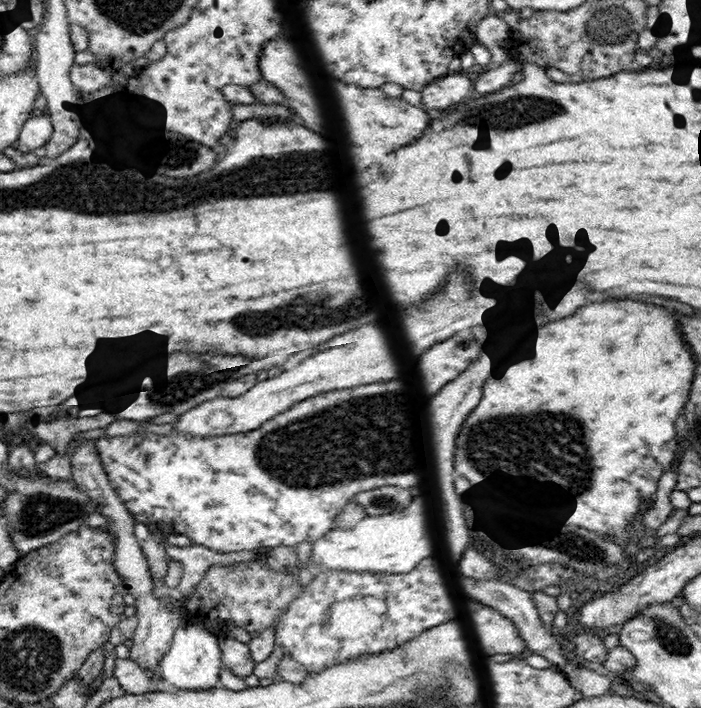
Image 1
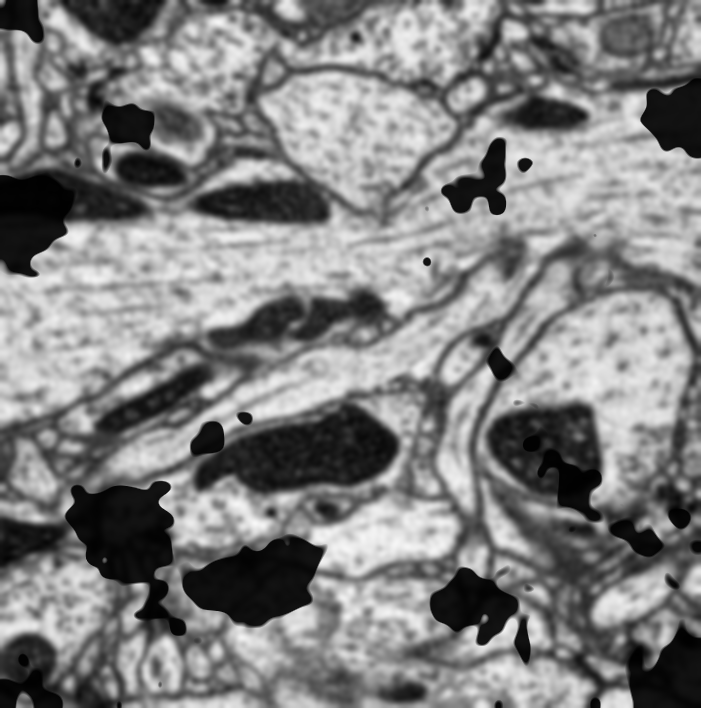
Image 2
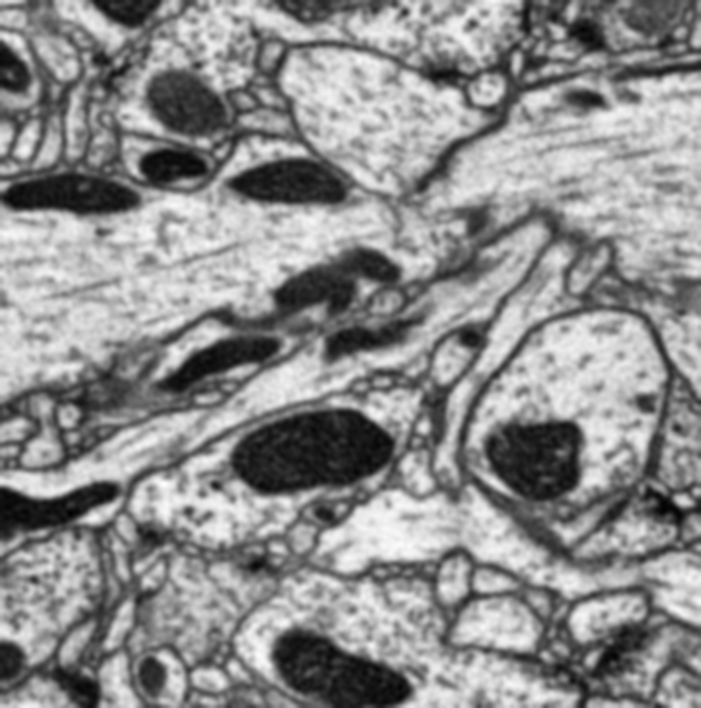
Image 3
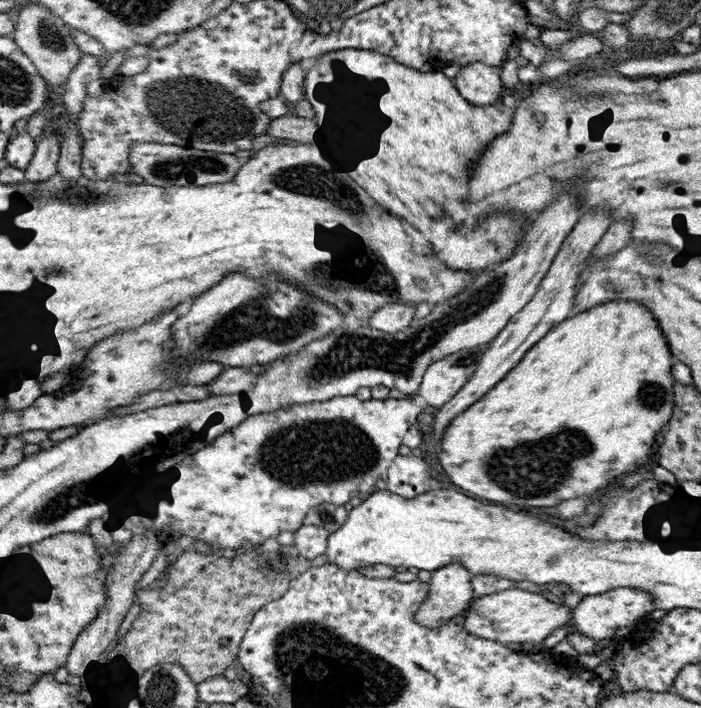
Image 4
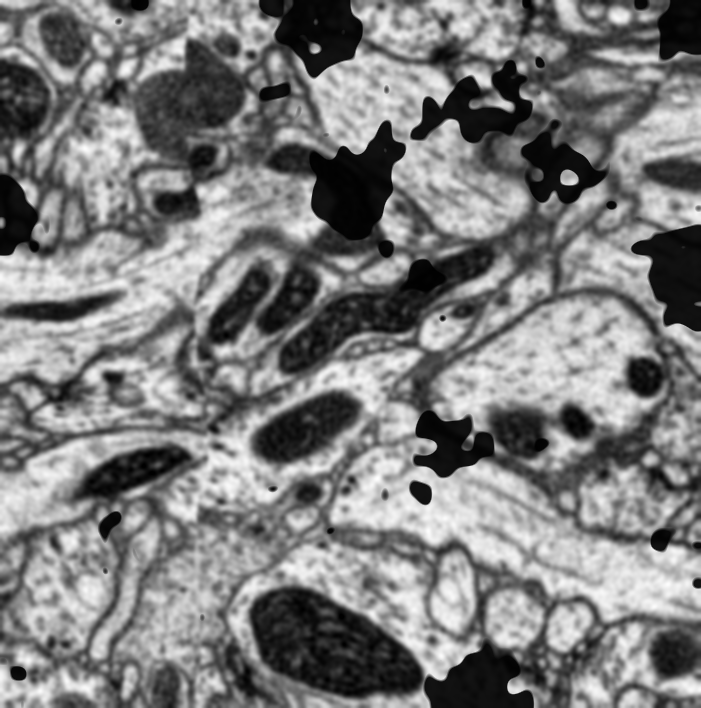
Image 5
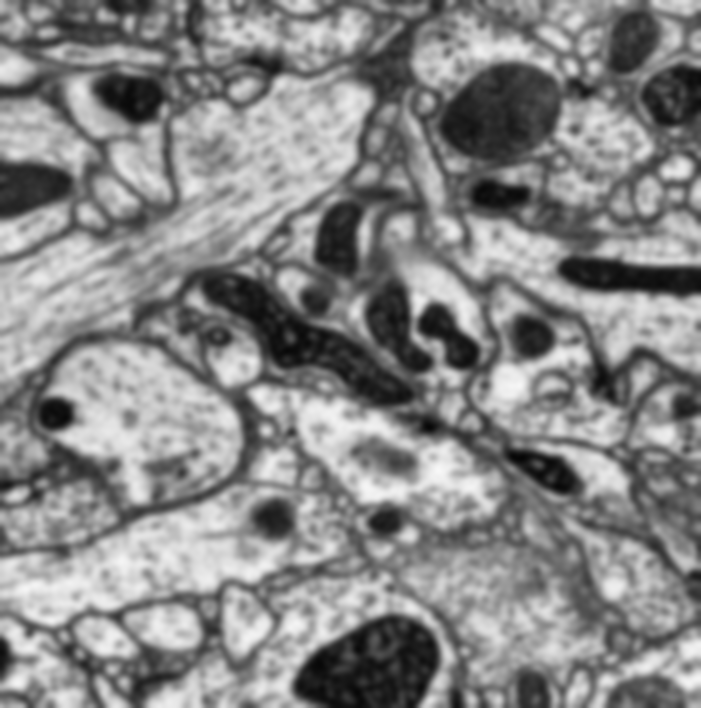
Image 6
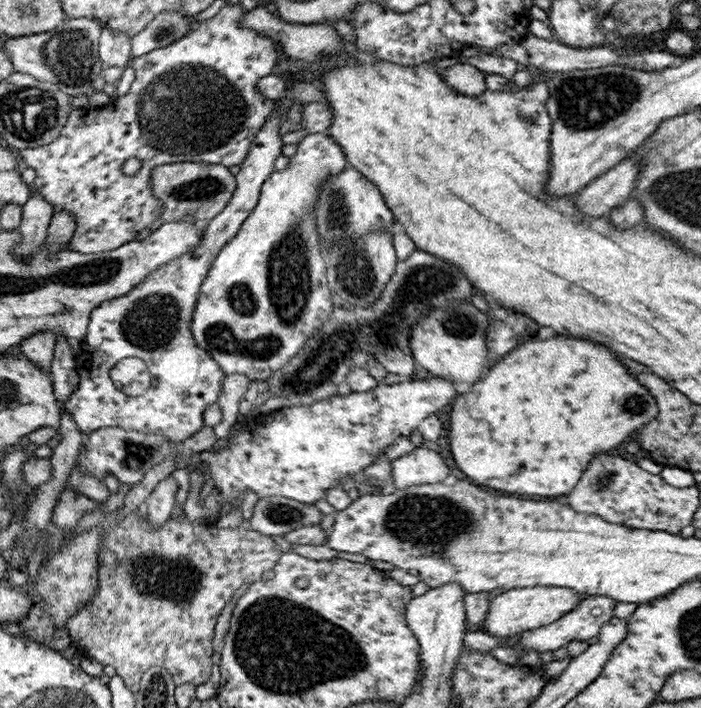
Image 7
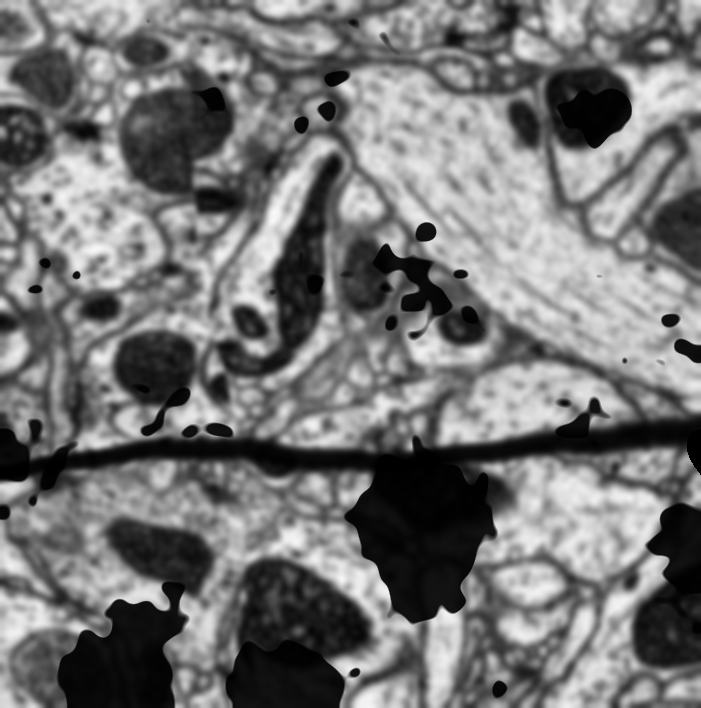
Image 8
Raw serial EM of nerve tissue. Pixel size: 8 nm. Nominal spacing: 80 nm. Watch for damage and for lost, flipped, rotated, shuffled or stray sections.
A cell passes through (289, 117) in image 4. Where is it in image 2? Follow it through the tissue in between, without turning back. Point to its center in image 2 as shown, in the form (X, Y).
(259, 144)

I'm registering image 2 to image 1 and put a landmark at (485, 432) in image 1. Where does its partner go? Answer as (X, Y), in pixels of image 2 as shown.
(505, 423)

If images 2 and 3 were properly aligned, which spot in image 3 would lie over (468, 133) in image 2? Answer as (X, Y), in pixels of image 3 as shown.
(492, 119)

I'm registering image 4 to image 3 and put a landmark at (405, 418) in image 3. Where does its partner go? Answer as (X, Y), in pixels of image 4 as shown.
(397, 432)

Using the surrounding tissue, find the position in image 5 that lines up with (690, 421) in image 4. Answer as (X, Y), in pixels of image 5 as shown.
(689, 403)

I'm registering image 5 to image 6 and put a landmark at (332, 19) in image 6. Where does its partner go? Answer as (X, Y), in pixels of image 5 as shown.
(375, 10)

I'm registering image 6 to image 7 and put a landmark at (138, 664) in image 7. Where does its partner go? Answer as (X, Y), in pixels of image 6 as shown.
(555, 661)

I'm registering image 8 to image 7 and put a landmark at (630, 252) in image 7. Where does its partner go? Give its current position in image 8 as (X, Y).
(634, 291)

